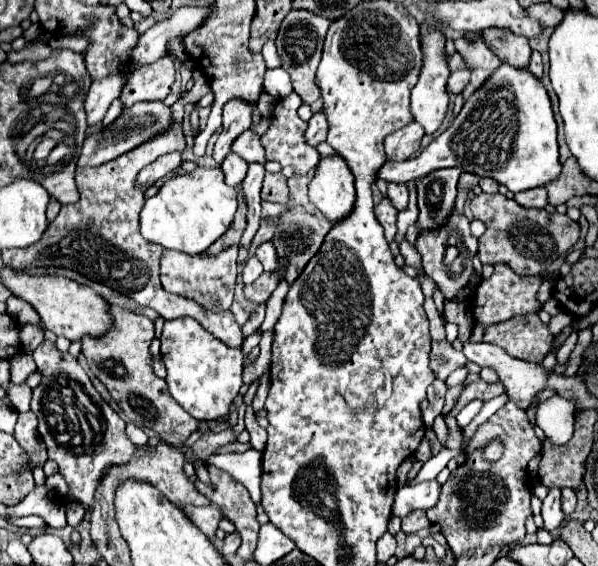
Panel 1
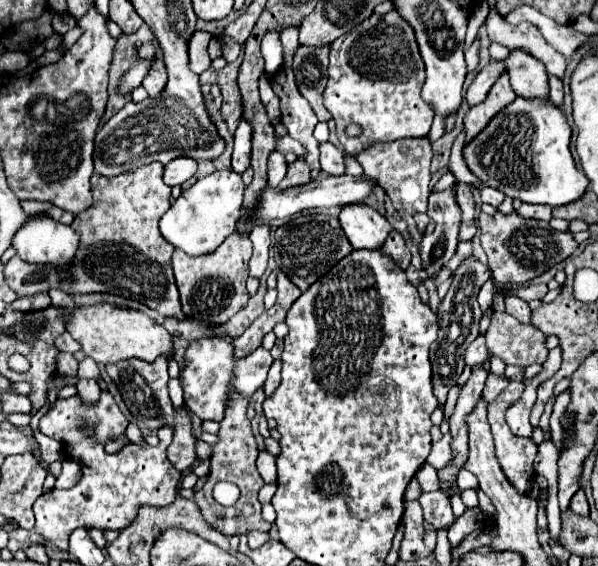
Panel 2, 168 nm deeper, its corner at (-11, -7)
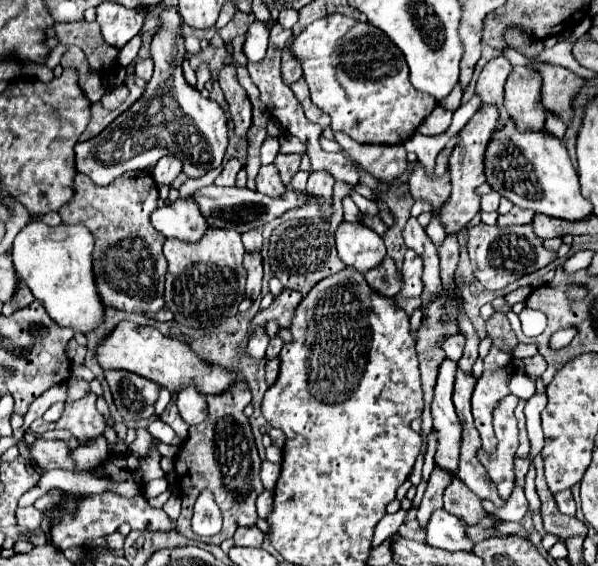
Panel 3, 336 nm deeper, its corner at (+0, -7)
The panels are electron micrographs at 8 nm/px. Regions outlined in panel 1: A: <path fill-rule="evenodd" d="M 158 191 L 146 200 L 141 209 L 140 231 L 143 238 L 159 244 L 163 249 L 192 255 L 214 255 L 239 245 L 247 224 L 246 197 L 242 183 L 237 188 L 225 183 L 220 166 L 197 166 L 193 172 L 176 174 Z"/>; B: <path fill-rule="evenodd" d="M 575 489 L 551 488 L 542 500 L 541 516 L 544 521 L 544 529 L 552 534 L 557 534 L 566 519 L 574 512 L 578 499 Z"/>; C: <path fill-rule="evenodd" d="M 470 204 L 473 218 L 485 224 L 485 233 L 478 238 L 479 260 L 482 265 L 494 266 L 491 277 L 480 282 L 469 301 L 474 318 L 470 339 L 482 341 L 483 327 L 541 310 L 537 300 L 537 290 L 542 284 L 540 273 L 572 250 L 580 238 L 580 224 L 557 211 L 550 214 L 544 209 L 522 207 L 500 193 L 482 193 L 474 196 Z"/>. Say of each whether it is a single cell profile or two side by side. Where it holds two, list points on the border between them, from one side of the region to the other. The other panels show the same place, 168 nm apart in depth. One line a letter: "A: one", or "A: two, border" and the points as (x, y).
A: two, border (237, 188), (237, 206), (232, 220), (224, 232), (205, 251), (206, 253)
B: two, border (562, 488), (560, 497), (561, 508), (567, 517)
C: two, border (494, 266), (502, 262), (506, 263), (518, 275), (539, 275)

